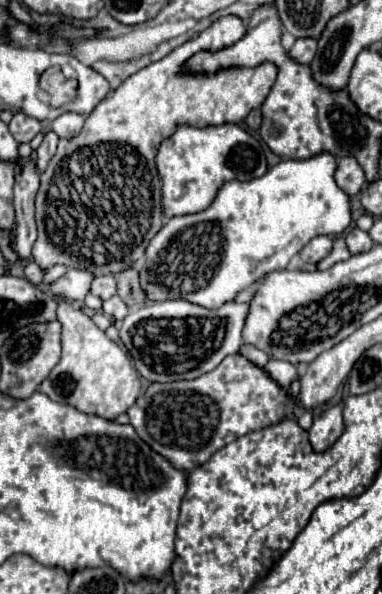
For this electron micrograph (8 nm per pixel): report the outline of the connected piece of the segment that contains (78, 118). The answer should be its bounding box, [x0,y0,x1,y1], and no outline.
[50,112,84,138]

